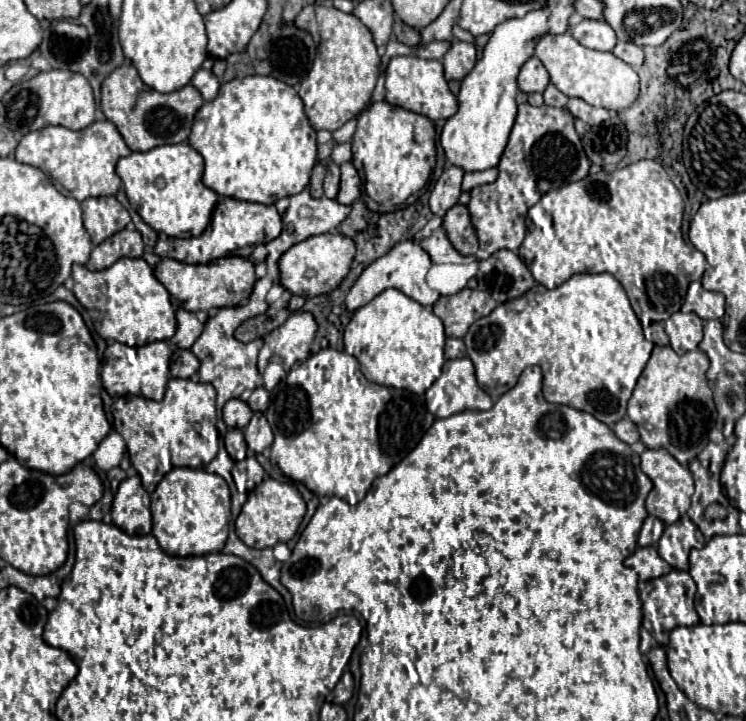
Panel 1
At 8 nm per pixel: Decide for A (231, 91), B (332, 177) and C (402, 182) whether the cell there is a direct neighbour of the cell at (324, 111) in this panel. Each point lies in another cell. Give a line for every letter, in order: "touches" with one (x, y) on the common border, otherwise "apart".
A: touches (304, 111)
B: apart
C: touches (364, 109)

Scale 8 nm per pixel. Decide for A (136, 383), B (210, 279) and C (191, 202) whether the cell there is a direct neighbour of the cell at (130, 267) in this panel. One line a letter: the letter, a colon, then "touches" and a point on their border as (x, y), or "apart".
A: touches (139, 346)
B: touches (164, 288)
C: apart

